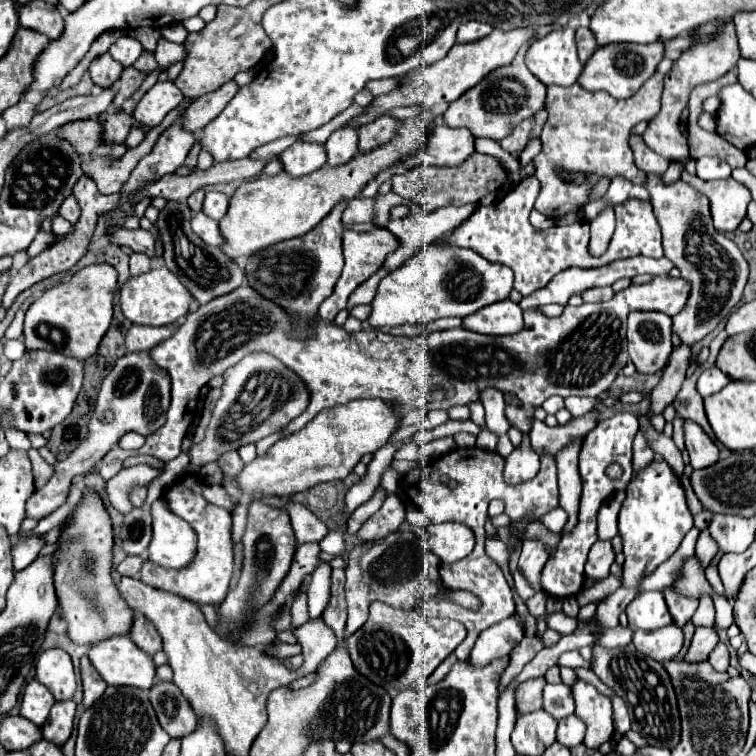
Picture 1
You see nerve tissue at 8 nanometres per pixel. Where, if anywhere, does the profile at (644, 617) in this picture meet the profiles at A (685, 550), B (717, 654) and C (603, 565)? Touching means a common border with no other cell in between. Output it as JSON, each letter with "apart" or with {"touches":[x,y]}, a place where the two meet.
{"A":{"touches":[649,590]},"B":"apart","C":"apart"}

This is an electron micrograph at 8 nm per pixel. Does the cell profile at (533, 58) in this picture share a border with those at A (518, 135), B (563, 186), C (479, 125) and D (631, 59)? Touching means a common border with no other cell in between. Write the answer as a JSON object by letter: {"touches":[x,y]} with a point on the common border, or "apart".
{"A":"apart","B":{"touches":[561,86]},"C":{"touches":[529,68]},"D":{"touches":[579,74]}}

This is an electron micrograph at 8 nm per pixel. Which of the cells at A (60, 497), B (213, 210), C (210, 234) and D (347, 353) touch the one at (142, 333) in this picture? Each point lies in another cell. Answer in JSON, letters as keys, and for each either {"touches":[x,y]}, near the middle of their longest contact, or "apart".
{"A":{"touches":[138,351]},"B":"apart","C":"apart","D":{"touches":[162,341]}}

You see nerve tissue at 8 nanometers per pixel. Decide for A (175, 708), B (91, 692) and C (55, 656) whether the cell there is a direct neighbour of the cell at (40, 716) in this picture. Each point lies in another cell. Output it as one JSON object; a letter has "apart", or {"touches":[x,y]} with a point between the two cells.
{"A":"apart","B":"apart","C":{"touches":[46,688]}}

